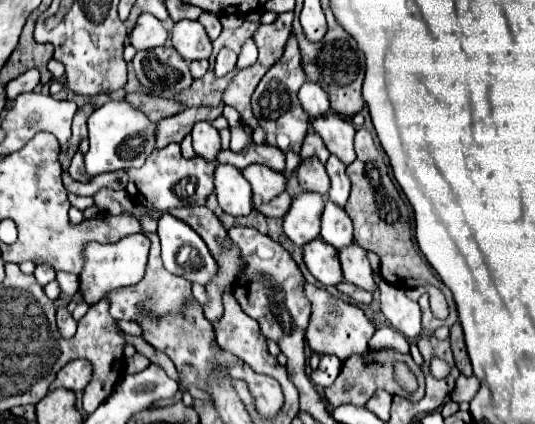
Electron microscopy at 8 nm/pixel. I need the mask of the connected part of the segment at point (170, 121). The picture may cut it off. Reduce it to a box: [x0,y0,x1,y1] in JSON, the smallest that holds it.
[156,106,224,148]

